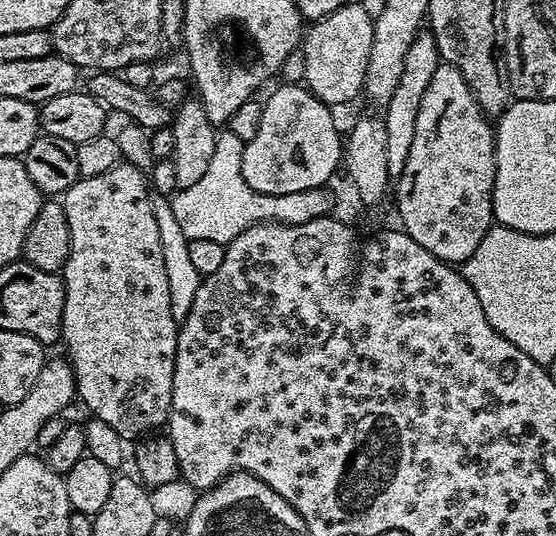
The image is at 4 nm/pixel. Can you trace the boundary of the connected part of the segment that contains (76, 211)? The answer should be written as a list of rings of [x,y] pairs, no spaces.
[[[121,161],[113,169],[101,173],[98,177],[79,179],[64,192],[62,198],[66,220],[69,222],[70,253],[66,265],[61,272],[63,284],[66,287],[65,309],[62,310],[61,341],[67,347],[67,357],[74,369],[76,394],[87,405],[94,418],[103,420],[111,429],[118,433],[125,441],[159,426],[164,426],[170,418],[173,387],[173,369],[176,359],[176,337],[178,322],[172,315],[169,298],[169,283],[165,272],[165,261],[162,256],[161,239],[158,236],[157,221],[153,215],[151,191],[146,174],[140,169]]]

